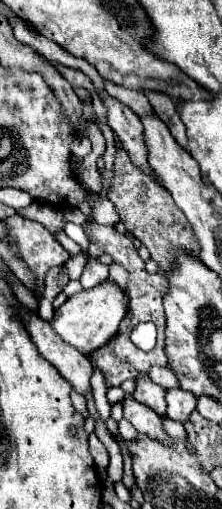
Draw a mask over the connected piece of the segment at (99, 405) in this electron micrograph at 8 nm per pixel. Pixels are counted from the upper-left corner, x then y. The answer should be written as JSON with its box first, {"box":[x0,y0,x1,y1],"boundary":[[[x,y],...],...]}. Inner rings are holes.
{"box":[87,355,112,421],"boundary":[[[88,355],[87,357],[90,360],[93,368],[93,373],[90,382],[95,406],[101,417],[104,419],[104,421],[106,421],[110,417],[110,411],[112,407],[108,403],[106,397],[108,388],[105,385],[103,374],[97,367],[94,358],[91,355]]]}

